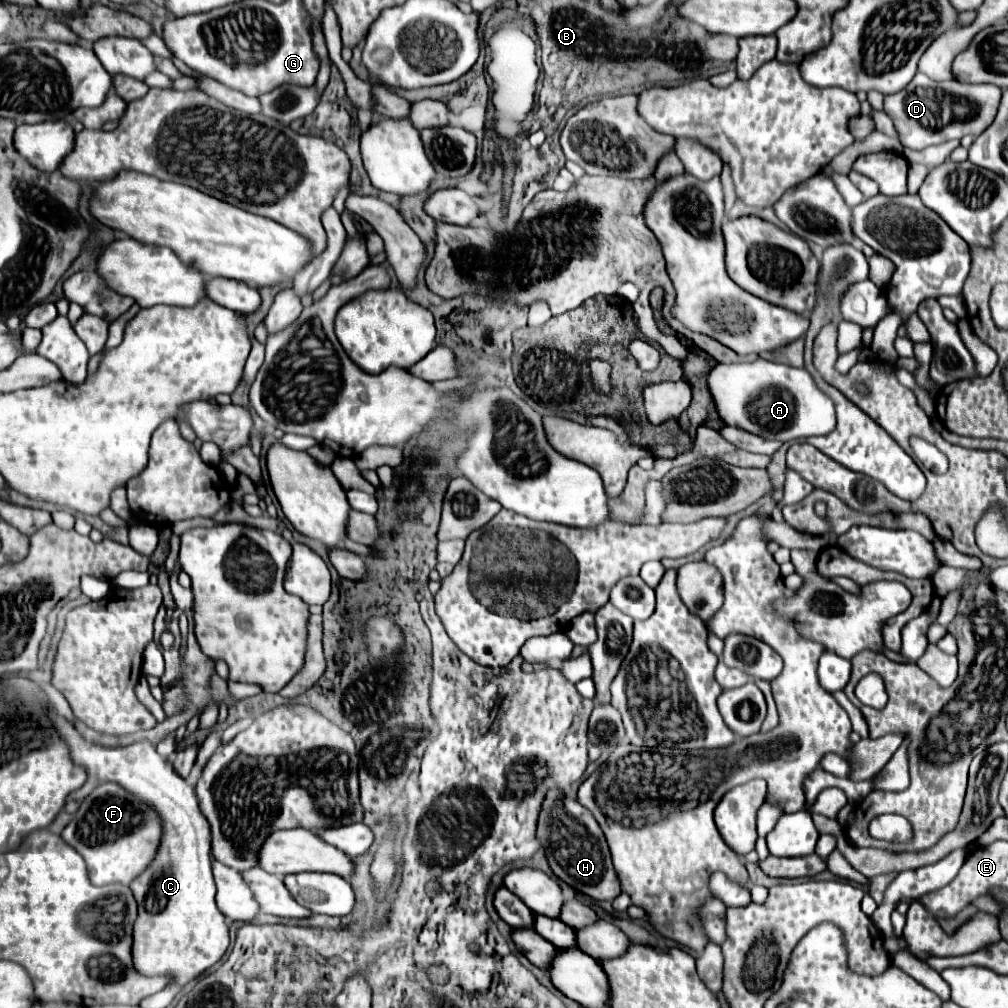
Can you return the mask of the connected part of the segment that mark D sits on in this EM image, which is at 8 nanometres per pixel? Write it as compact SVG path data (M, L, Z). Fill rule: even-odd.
M918 72L904 90L886 96L884 112L892 118L902 146L924 150L948 140L960 140L968 134L980 136L996 118L1000 98L1002 90L992 84L962 84L958 80L934 82ZM946 108L950 118L944 116Z

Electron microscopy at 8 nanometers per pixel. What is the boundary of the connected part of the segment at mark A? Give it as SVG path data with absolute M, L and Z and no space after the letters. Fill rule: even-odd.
M762 358L748 364L718 364L708 374L708 388L724 424L764 438L788 442L824 436L836 426L832 400L816 386L814 378L804 368L792 368Z

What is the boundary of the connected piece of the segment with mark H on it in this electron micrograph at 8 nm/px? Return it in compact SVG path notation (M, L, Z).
M558 790L548 792L540 808L536 838L540 846L544 846L546 850L546 858L552 872L562 882L570 884L574 890L594 900L610 900L610 902L622 892L620 880L612 866L606 836L602 828L596 824L596 818L592 816L592 812L588 812L588 808L578 804L576 798L568 798Z

